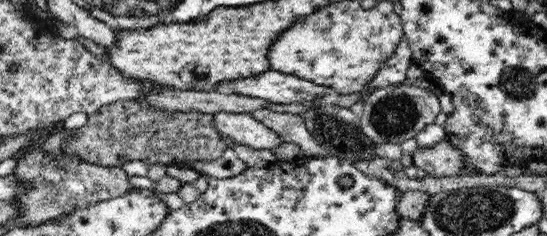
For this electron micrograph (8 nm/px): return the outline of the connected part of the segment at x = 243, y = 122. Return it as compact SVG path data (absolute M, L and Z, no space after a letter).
M219 111L211 114L213 126L222 135L228 135L235 143L252 149L276 149L282 138L250 114Z

